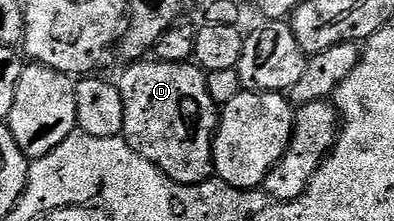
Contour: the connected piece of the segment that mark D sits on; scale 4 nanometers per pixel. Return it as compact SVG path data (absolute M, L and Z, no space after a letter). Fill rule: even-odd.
M143 58L129 65L130 69L116 80L118 89L120 90L120 98L124 98L124 126L122 127L122 136L128 142L128 146L132 146L132 150L136 150L136 154L140 154L140 158L144 158L148 162L152 162L152 166L156 166L168 178L182 184L200 184L205 180L214 176L214 132L218 129L218 117L220 115L219 105L212 102L212 98L206 89L206 73L193 62L181 64L180 62L164 62L153 58Z

